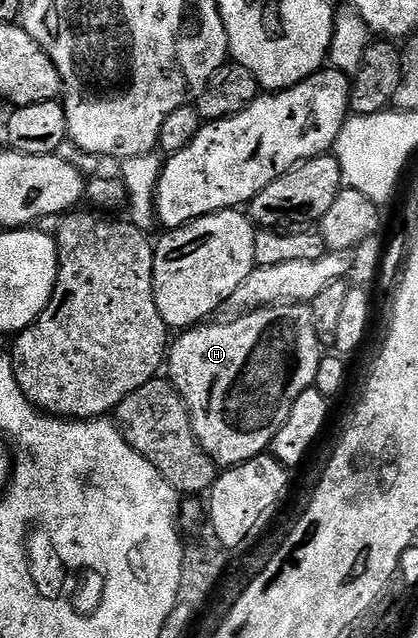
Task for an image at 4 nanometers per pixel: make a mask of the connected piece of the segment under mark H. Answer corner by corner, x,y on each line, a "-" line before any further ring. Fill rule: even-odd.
277,303
273,307
257,307
253,311
236,314
228,323
208,322
184,330
179,340
170,344
165,360
170,382
175,384
191,414
191,424
204,451
220,468
235,467
270,448
273,437
293,401
315,386
317,365
325,354
319,342
313,313
306,303

